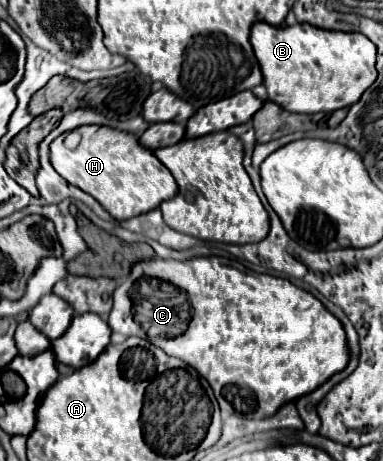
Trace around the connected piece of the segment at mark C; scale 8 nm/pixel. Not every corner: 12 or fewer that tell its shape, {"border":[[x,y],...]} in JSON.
{"border":[[219,257],[141,259],[109,327],[271,417],[349,361],[341,321]]}

